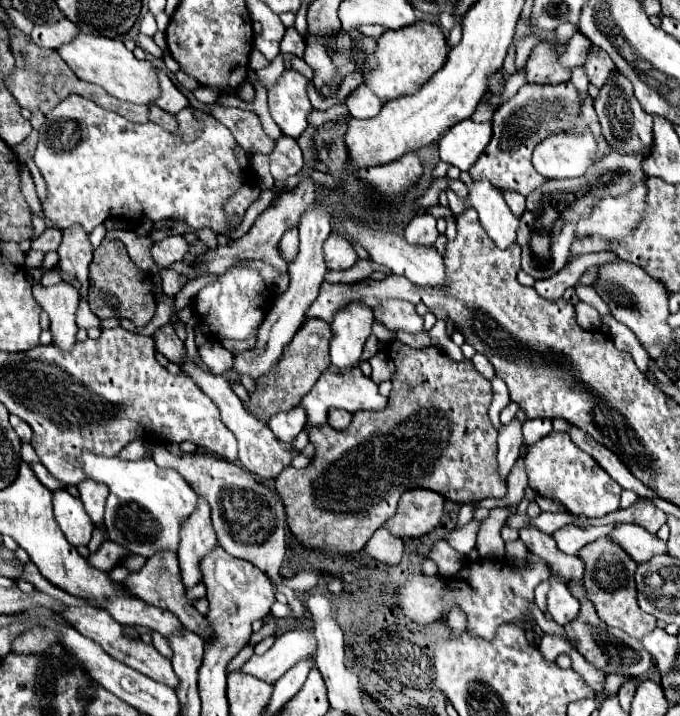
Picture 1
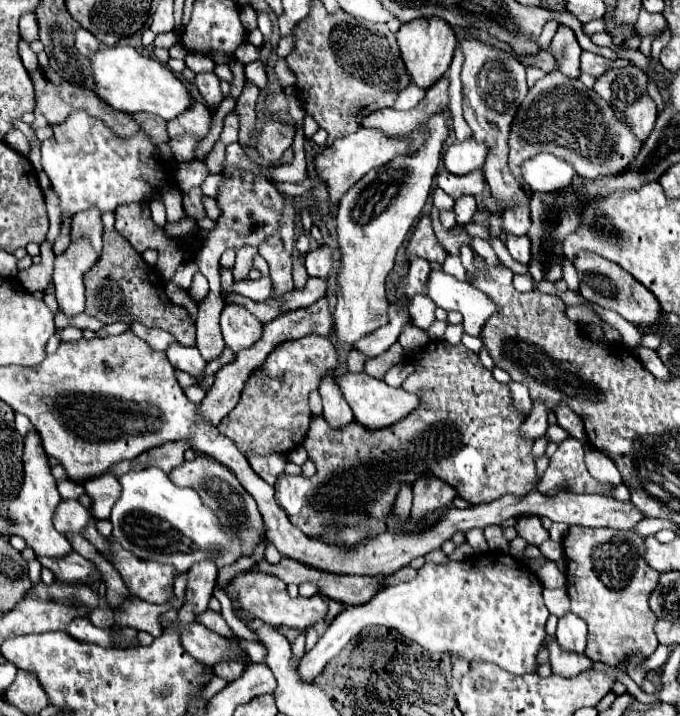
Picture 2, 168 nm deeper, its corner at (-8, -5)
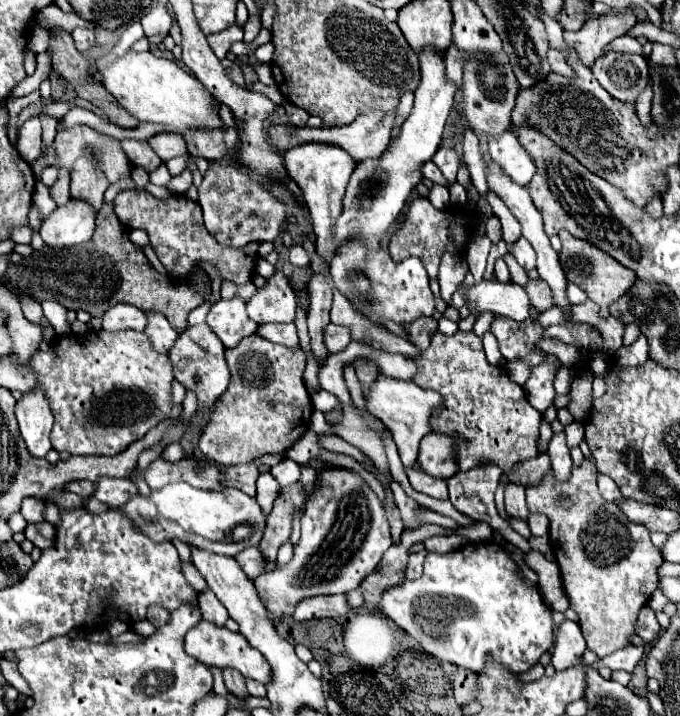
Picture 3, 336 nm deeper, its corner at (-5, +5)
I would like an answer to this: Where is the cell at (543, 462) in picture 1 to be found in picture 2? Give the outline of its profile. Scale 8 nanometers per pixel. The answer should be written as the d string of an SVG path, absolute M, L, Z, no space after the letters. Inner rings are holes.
M567 438L559 444L557 452L549 458L549 466L539 482L539 492L565 490L573 494L603 494L613 498L613 484L595 480L585 466L583 444L575 438Z

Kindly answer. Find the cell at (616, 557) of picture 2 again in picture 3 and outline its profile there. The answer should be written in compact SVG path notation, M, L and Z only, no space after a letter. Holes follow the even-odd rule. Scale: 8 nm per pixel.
M584 456L580 466L572 466L572 474L566 482L556 480L550 470L550 476L544 476L540 484L526 488L526 504L530 514L544 514L550 522L550 546L562 572L570 608L580 618L588 650L604 658L628 646L628 636L634 634L640 608L658 588L656 572L664 562L662 554L650 542L650 532L640 528L640 524L632 524L614 502L606 502L600 496L590 456ZM560 492L568 492L572 504L556 504Z

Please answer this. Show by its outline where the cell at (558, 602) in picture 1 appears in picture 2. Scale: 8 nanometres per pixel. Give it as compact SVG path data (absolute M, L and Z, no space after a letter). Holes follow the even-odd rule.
M571 610L559 618L557 632L555 632L559 644L567 652L583 652L585 640L587 640L587 622L573 614Z

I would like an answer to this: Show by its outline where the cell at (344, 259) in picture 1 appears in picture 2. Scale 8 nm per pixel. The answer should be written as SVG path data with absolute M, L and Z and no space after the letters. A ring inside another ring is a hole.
M317 246L311 248L305 254L305 268L309 276L319 276L319 278L327 278L333 274L333 252L329 246Z

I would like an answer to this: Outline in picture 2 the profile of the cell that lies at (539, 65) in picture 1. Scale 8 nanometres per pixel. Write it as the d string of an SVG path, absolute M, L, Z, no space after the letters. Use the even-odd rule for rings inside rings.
M559 26L549 52L555 56L557 70L565 74L567 78L579 78L579 56L581 56L581 46L577 44L577 38L569 26Z

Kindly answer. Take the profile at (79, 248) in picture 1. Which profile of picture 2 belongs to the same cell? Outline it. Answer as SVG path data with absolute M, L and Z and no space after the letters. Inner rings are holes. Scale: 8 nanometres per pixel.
M87 210L87 212L79 212L73 216L71 222L71 240L79 240L79 238L87 238L93 246L93 250L97 254L101 254L101 234L103 234L103 226L101 226L101 216L97 210Z

